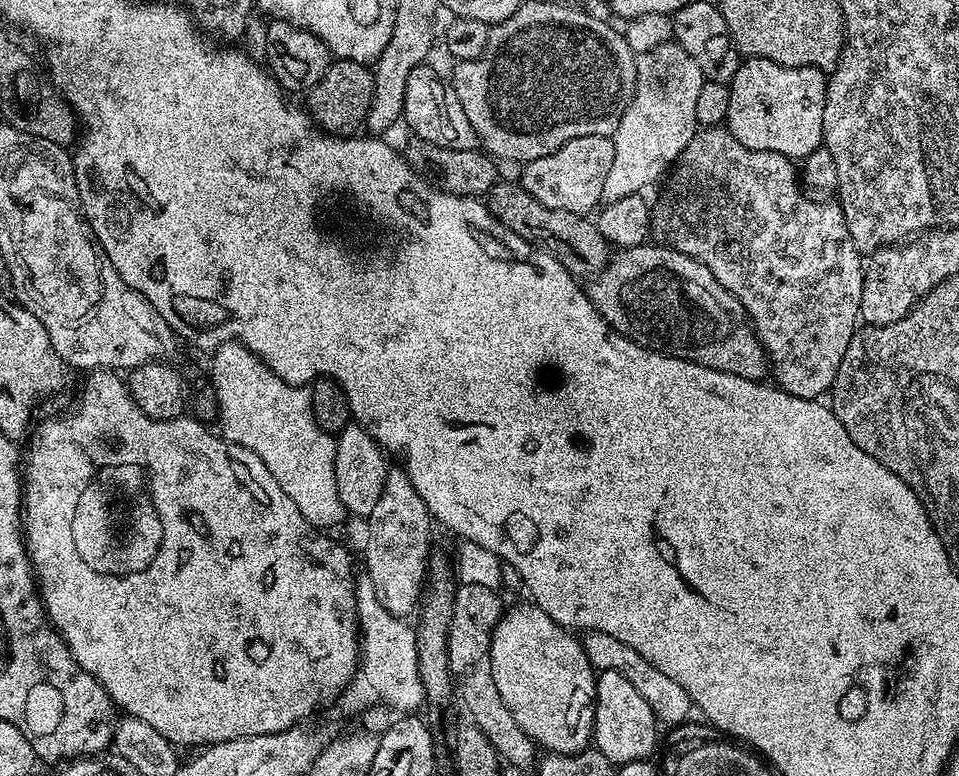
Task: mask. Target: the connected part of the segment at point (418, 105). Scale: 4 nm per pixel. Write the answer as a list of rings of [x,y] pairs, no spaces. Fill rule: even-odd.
[[[425,62],[414,66],[409,71],[406,83],[406,94],[403,123],[408,123],[416,131],[415,135],[428,144],[439,148],[457,148],[470,150],[476,148],[478,141],[474,126],[470,126],[470,118],[466,118],[466,110],[462,110],[462,102],[458,102],[458,94],[451,83],[440,81],[440,76],[431,68],[431,63]]]

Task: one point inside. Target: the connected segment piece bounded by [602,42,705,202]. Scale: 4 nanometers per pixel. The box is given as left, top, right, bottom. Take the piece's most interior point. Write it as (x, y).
(659, 121)

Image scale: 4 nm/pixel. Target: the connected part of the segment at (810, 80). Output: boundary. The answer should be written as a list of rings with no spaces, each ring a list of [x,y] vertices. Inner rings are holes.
[[[749,56],[741,59],[734,78],[728,84],[729,110],[726,127],[742,146],[750,146],[750,150],[766,150],[777,152],[793,162],[803,161],[811,152],[822,144],[822,114],[826,102],[828,82],[825,73],[819,68],[788,68],[778,62],[770,62],[770,58]]]

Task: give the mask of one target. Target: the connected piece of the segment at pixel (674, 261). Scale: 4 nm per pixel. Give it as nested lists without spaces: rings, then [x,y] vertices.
[[[645,242],[633,248],[621,248],[609,259],[608,263],[596,275],[587,281],[586,291],[590,302],[602,314],[602,318],[612,331],[630,338],[655,352],[667,352],[695,364],[701,364],[714,370],[738,374],[742,378],[763,381],[769,375],[770,365],[764,347],[752,328],[744,307],[736,296],[726,290],[694,258],[682,254],[659,242]]]

